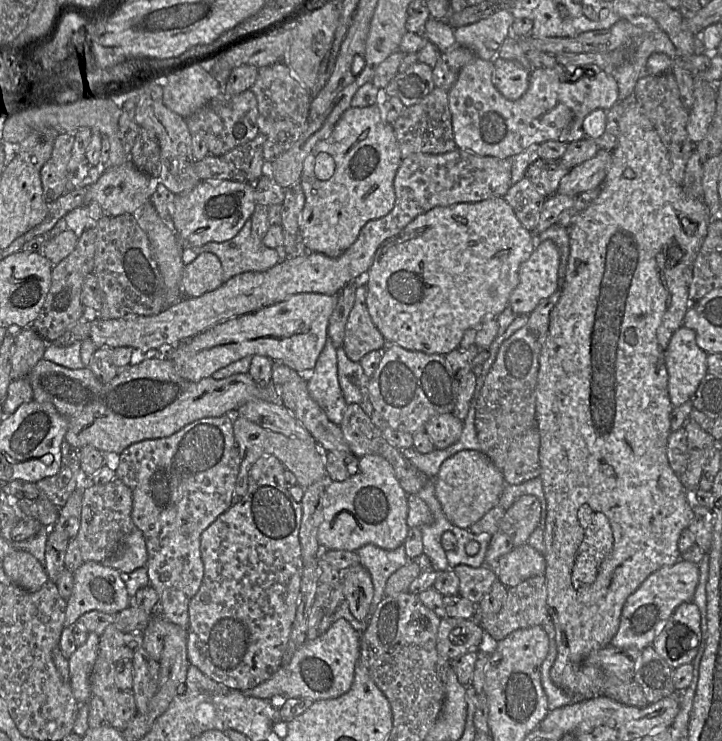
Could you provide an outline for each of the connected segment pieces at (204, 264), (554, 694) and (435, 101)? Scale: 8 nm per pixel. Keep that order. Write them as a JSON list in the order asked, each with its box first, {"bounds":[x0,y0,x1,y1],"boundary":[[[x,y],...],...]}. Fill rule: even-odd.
[{"bounds":[181,252,223,298],"boundary":[[[203,252],[184,266],[181,287],[182,297],[197,298],[223,284],[223,270],[217,256]]]},{"bounds":[541,634,585,711],"boundary":[[[556,634],[549,637],[549,651],[541,666],[541,682],[548,699],[549,711],[580,702],[585,699],[582,695],[567,693],[559,688],[551,679],[550,671],[557,656]]]},{"bounds":[392,87,457,160],"boundary":[[[435,87],[419,103],[406,107],[392,124],[402,160],[415,153],[444,154],[457,149],[447,91]]]}]

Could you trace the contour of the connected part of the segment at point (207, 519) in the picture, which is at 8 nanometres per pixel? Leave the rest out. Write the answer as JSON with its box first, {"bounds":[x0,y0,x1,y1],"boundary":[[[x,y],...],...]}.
{"bounds":[116,415,239,629],"boundary":[[[232,415],[196,420],[171,436],[143,440],[123,450],[116,461],[116,477],[132,492],[132,521],[145,537],[149,585],[158,595],[158,610],[170,622],[188,629],[188,606],[204,575],[201,534],[233,504],[239,473],[239,448],[233,434]]]}

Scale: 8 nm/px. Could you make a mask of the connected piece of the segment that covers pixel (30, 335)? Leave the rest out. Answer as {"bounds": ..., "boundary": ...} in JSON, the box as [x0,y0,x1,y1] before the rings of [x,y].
{"bounds":[11,326,47,380],"boundary":[[[31,326],[17,329],[11,356],[11,380],[27,378],[31,369],[43,359],[47,344]]]}

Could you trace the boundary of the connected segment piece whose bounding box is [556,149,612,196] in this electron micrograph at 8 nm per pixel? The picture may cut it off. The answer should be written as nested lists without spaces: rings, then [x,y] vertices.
[[[600,149],[593,158],[572,168],[561,179],[556,193],[578,196],[600,187],[611,166],[611,160],[611,151]]]

